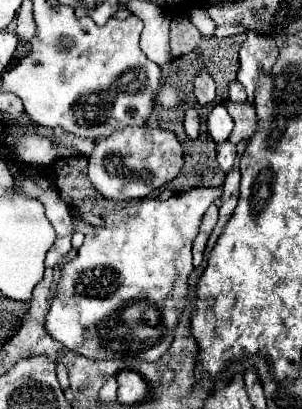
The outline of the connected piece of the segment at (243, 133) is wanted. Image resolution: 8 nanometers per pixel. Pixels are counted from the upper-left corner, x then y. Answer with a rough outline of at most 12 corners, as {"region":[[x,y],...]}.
{"region":[[223,103],[235,121],[229,141],[247,141],[257,129],[255,107]]}

